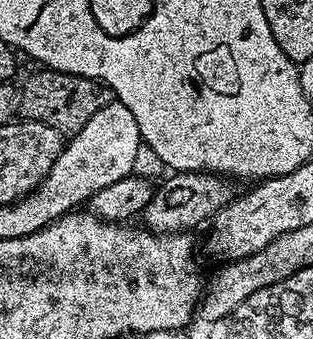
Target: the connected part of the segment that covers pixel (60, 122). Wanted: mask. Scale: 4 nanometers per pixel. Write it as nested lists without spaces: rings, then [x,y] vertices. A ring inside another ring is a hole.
[[[38,71],[42,72],[32,73],[23,82],[22,92],[20,88],[17,93],[17,115],[23,120],[44,122],[48,126],[52,126],[52,130],[59,132],[63,138],[75,136],[84,126],[84,122],[88,122],[88,118],[92,118],[92,114],[96,114],[96,110],[104,110],[104,106],[108,106],[116,98],[114,91],[98,80],[67,72]]]

